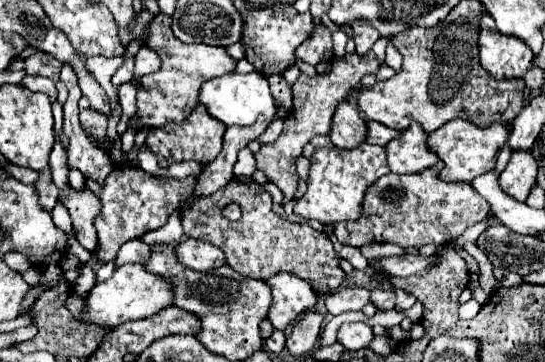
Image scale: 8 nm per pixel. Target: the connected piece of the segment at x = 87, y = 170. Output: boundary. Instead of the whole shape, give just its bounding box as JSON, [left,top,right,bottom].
[61,65,113,183]

